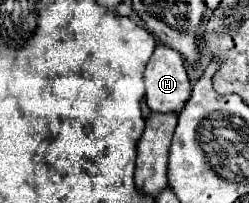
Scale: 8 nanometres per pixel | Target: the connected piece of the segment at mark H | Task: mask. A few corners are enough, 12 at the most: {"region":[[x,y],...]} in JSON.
{"region":[[156,44],[144,70],[146,104],[180,112],[190,98],[182,56]]}

